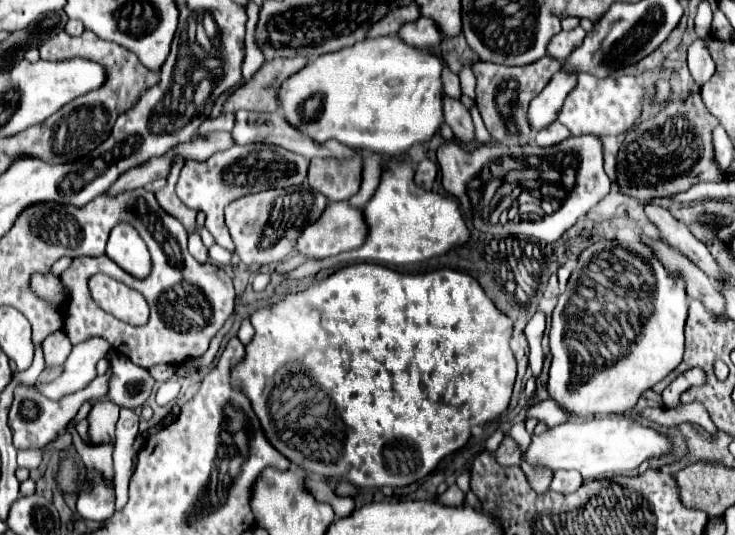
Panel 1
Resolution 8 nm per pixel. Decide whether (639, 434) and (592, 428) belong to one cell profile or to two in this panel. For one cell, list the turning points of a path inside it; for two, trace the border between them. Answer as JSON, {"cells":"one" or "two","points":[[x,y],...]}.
{"cells":"one","points":[[616,438]]}

